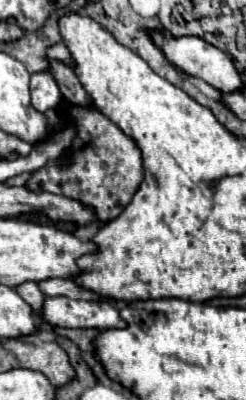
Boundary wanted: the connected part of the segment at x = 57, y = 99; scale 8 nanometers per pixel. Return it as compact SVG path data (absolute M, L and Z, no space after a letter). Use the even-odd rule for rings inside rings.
M50 71L34 73L32 81L30 81L30 91L32 91L32 107L40 109L40 111L58 107L64 99L58 83Z

